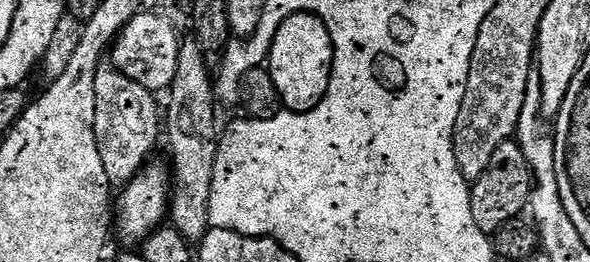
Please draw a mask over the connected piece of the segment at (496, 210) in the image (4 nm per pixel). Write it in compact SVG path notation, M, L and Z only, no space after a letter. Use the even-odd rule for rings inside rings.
M509 139L497 148L496 154L492 154L488 170L484 170L484 174L480 174L480 178L473 181L470 189L474 224L488 234L498 232L500 226L519 219L523 215L522 211L527 211L531 189L535 186L530 156L520 145L514 143L513 139Z

